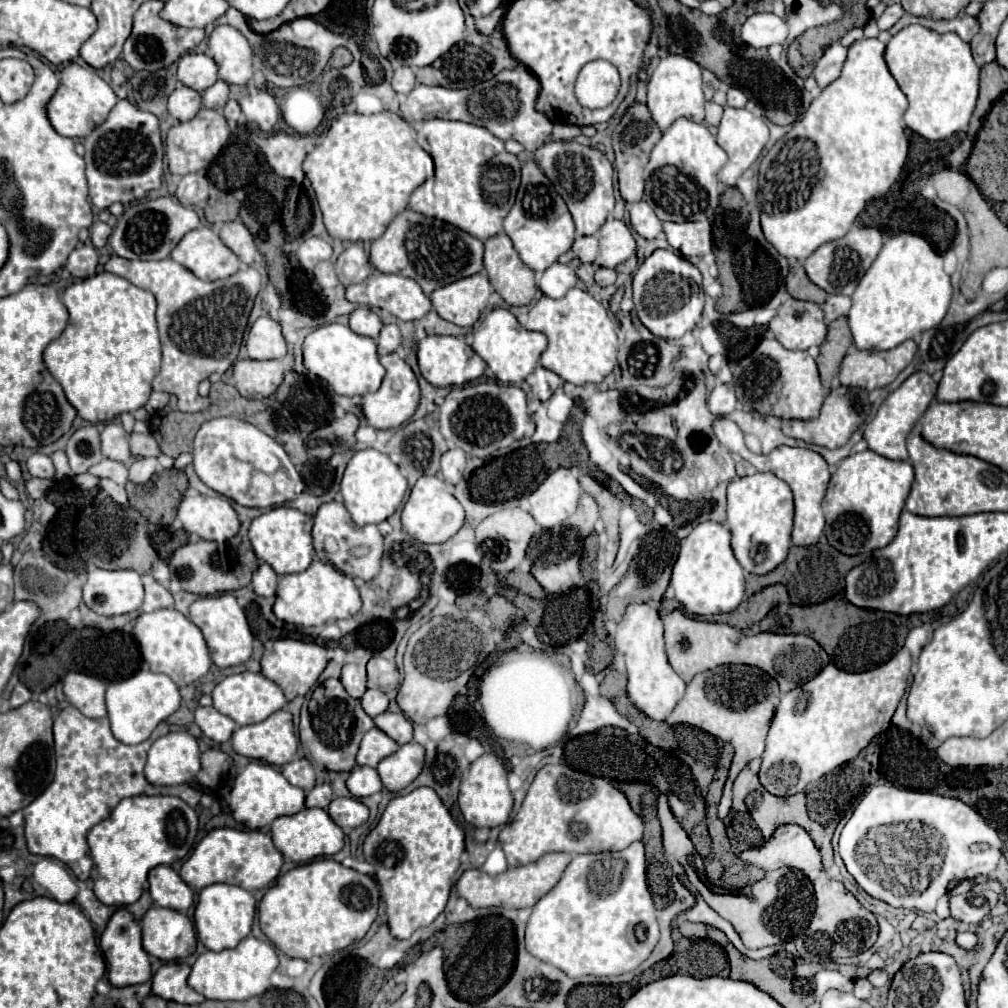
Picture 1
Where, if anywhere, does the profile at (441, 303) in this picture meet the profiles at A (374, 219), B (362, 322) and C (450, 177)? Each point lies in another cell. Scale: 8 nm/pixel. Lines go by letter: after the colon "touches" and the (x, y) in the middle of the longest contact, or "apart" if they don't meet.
A: apart
B: apart
C: apart

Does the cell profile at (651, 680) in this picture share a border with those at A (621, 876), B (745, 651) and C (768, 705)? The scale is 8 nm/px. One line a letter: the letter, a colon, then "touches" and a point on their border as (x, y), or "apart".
A: apart
B: touches (666, 653)
C: touches (677, 702)

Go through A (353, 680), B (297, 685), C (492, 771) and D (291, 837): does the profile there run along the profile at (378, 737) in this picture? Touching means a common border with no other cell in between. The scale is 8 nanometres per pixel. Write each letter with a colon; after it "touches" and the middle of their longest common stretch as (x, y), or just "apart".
A: apart
B: apart
C: apart
D: apart

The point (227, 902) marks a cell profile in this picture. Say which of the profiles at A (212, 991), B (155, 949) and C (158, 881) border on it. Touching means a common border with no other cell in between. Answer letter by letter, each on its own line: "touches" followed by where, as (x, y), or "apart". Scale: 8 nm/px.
A: touches (227, 947)
B: touches (194, 928)
C: touches (195, 899)

